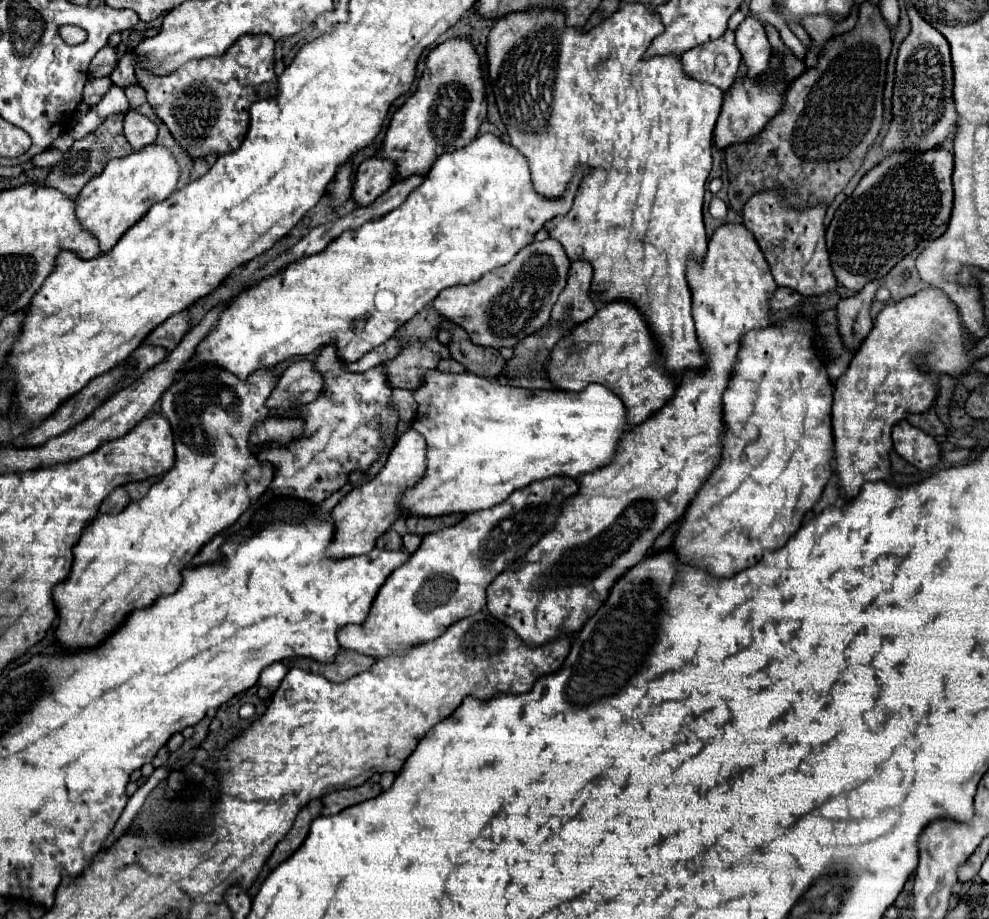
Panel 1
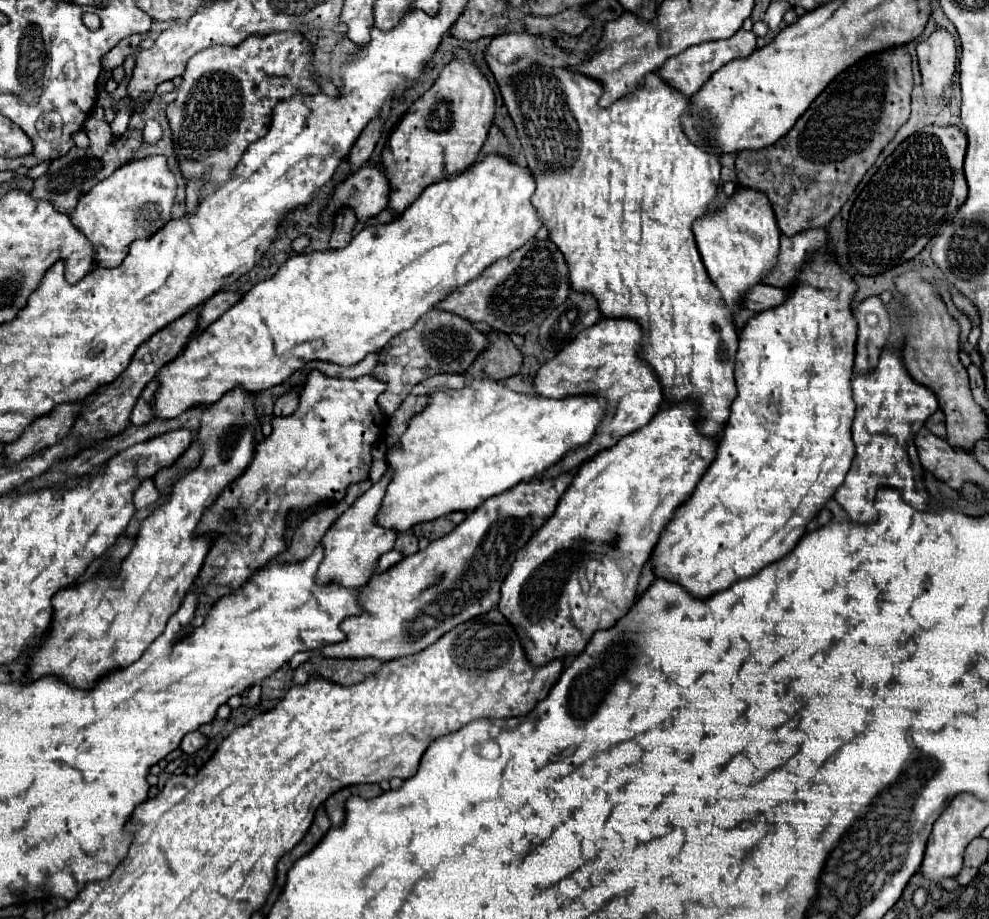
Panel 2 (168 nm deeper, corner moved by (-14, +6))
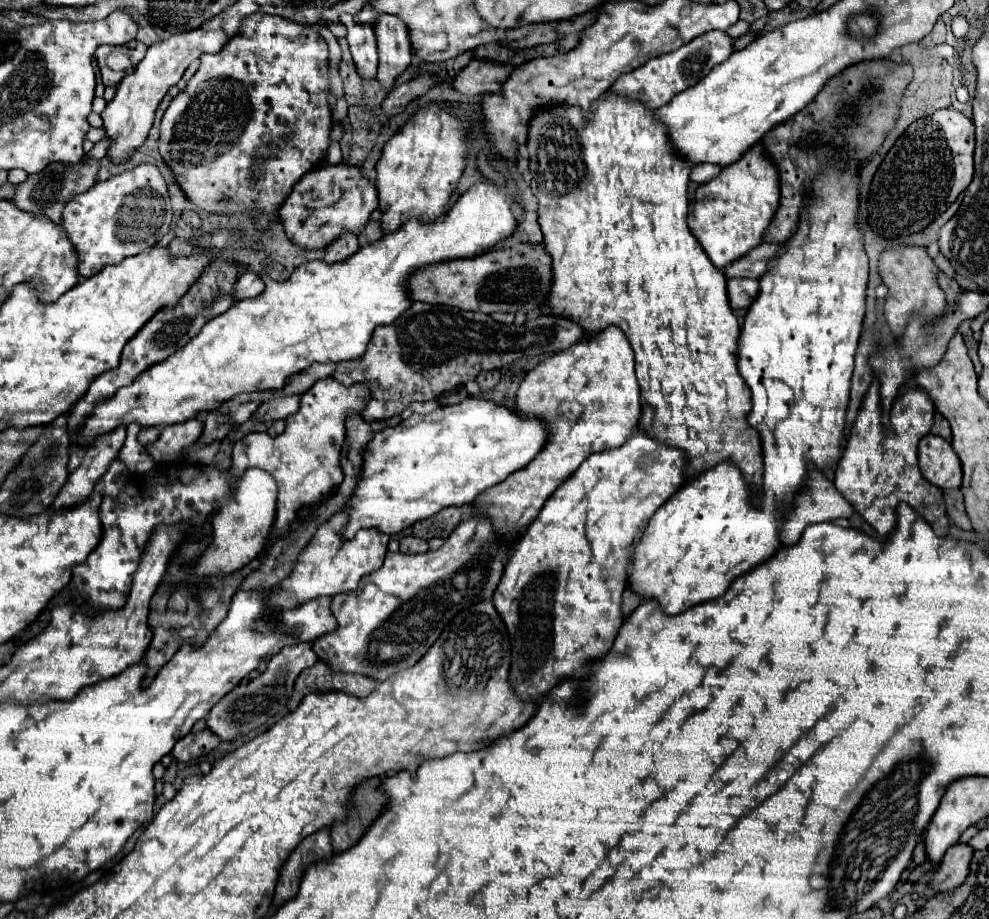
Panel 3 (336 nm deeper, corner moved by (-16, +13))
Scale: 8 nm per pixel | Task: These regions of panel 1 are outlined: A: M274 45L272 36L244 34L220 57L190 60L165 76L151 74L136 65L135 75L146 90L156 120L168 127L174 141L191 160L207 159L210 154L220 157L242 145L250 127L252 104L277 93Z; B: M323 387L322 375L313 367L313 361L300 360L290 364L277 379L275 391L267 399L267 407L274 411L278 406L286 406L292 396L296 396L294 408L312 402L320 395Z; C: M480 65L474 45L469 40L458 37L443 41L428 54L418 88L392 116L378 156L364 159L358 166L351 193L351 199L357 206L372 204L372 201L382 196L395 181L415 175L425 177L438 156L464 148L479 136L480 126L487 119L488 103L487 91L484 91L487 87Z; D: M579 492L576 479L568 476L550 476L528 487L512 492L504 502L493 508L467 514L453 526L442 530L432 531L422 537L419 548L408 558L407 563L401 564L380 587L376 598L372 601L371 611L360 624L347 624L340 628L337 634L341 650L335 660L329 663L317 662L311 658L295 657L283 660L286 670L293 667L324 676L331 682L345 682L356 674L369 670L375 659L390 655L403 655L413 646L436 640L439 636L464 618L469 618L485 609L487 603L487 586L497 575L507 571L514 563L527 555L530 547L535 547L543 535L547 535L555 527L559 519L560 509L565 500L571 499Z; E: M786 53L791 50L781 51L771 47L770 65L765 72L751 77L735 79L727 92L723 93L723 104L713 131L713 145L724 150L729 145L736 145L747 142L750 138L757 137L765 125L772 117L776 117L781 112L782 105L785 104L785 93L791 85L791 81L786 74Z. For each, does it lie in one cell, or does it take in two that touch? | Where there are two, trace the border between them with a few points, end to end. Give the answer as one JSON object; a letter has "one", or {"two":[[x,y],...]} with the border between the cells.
{"A":"one","B":"one","C":{"two":[[378,156],[388,159],[394,165],[395,180]]},"D":{"two":[[341,649],[350,649],[364,653],[374,659]]},"E":"one"}

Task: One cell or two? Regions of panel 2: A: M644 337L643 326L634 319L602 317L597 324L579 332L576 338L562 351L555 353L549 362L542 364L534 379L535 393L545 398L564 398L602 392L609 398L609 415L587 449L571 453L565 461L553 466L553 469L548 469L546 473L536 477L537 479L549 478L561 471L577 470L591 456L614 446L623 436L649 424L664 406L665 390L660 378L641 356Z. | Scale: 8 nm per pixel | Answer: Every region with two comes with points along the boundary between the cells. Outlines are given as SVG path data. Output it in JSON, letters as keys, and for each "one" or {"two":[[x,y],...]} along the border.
{"A":"one"}

